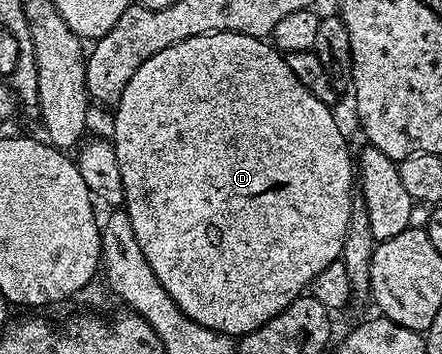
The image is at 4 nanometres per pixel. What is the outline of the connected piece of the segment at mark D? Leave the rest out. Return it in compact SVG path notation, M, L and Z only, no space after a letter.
M232 31L198 35L177 45L169 45L169 49L153 53L153 57L149 57L149 61L145 61L145 65L141 65L133 77L129 77L125 93L121 93L113 107L113 142L117 169L121 169L123 207L150 269L153 269L169 297L180 307L181 313L197 325L228 337L247 335L265 325L265 321L277 317L277 313L281 313L310 288L321 269L342 256L353 194L353 155L347 152L347 139L331 110L328 104L317 101L317 97L313 97L313 93L301 85L293 69L289 69L286 58L267 39Z

